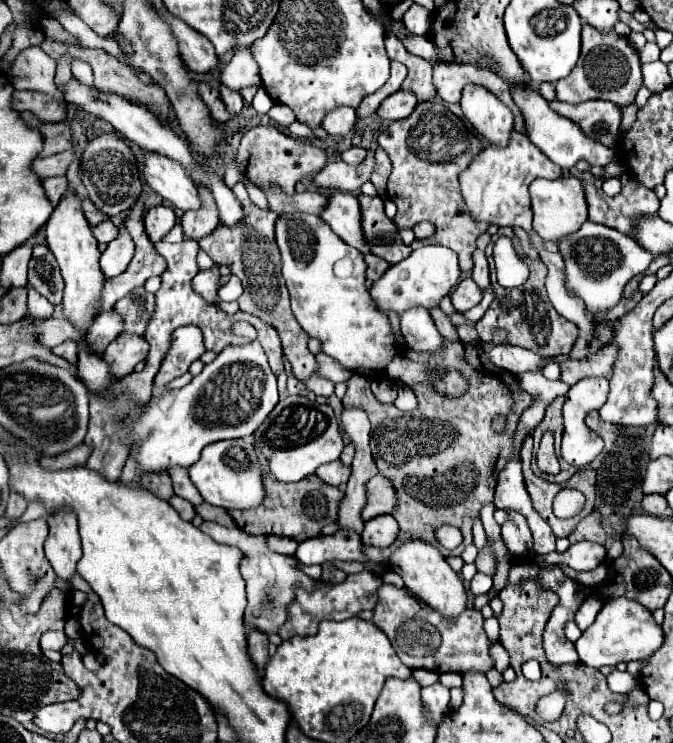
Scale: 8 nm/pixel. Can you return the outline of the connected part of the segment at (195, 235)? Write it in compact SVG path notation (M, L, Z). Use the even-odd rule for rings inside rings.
M197 185L197 193L201 199L201 207L197 211L185 211L185 215L181 217L185 239L195 239L195 241L209 235L219 225L217 205L213 195L205 187L199 187L199 185Z

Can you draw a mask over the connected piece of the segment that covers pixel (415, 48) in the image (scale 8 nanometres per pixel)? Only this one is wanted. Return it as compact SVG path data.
M407 35L403 39L403 45L413 53L413 55L419 55L419 57L437 57L437 49L435 45L427 39L427 37L417 37L417 35Z

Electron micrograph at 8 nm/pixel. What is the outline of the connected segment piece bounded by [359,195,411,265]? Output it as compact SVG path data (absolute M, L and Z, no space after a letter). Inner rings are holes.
M359 195L359 203L363 213L363 233L367 245L371 247L371 253L383 257L391 265L409 257L411 247L401 241L395 223L385 215L383 199L379 195Z

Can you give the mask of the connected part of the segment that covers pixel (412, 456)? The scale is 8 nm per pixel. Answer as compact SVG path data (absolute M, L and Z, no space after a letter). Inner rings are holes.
M445 339L441 353L416 352L407 349L405 356L417 362L457 367L469 379L469 391L461 399L449 399L449 397L443 397L443 395L437 395L435 391L431 391L431 385L425 385L425 383L412 385L410 388L418 398L419 405L415 411L405 413L405 411L399 411L395 405L377 403L369 391L369 381L361 379L363 375L353 373L347 379L347 393L343 397L343 407L359 407L359 409L367 411L369 421L371 421L371 451L373 451L375 463L379 467L379 473L393 481L393 487L397 489L397 497L399 497L397 511L395 511L399 527L401 527L397 543L393 543L393 547L387 547L387 549L369 549L367 545L363 547L365 559L379 561L379 563L387 563L389 555L401 543L411 541L411 539L423 539L423 541L439 547L439 543L435 539L435 529L441 525L455 525L463 533L463 543L455 551L443 549L443 555L461 555L461 551L467 545L471 545L473 521L479 517L479 511L485 503L493 503L493 493L495 493L499 471L503 471L503 467L511 459L519 457L519 455L515 455L515 449L513 449L513 437L519 427L519 419L521 419L523 411L535 403L535 399L525 389L521 389L515 375L509 375L509 371L505 371L503 367L497 367L489 359L487 347L481 339L477 339L475 343L461 343L459 339L457 341ZM499 413L505 415L505 419L507 419L507 429L503 433L495 433L491 429L491 421Z

